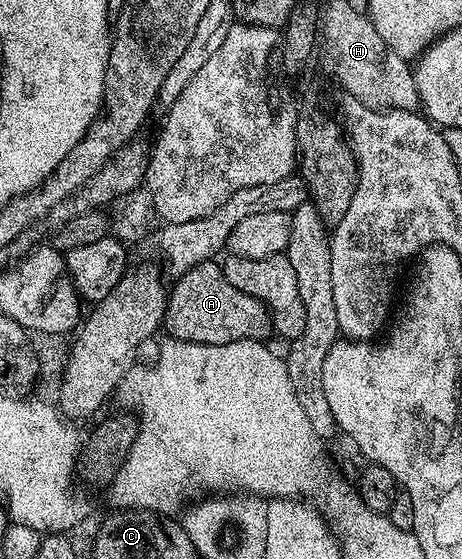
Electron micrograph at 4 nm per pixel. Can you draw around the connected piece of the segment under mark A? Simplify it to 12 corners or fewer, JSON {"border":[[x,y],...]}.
{"border":[[210,261],[167,296],[166,334],[225,345],[266,340],[271,313]]}

